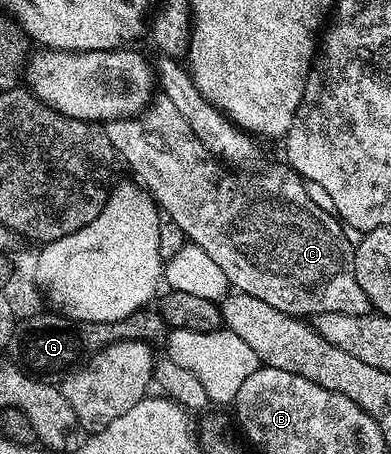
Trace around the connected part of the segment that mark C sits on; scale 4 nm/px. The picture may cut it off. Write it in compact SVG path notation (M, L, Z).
M163 96L155 97L140 114L130 118L118 118L114 122L105 123L104 129L108 140L112 140L112 148L120 155L121 161L122 158L126 161L127 168L135 174L133 177L141 183L146 193L153 198L154 203L158 205L159 211L165 217L167 214L190 237L187 239L193 245L204 248L204 252L208 256L212 256L213 262L220 267L220 272L224 272L227 283L237 293L256 296L256 300L264 300L264 304L272 304L272 308L280 308L280 312L295 316L313 316L324 312L344 312L348 316L360 316L361 314L371 313L372 307L368 296L364 292L364 288L360 288L360 284L356 280L354 250L352 249L352 242L346 239L347 231L344 229L343 223L331 211L316 208L316 204L312 204L312 196L308 196L306 191L306 182L295 170L290 169L289 165L286 165L282 170L270 170L270 174L263 175L263 179L253 181L252 184L241 185L228 172L226 174L218 174L219 159L214 157L208 148L197 139L197 136L193 134L192 128L189 127L188 120L176 110L175 105L170 100Z

